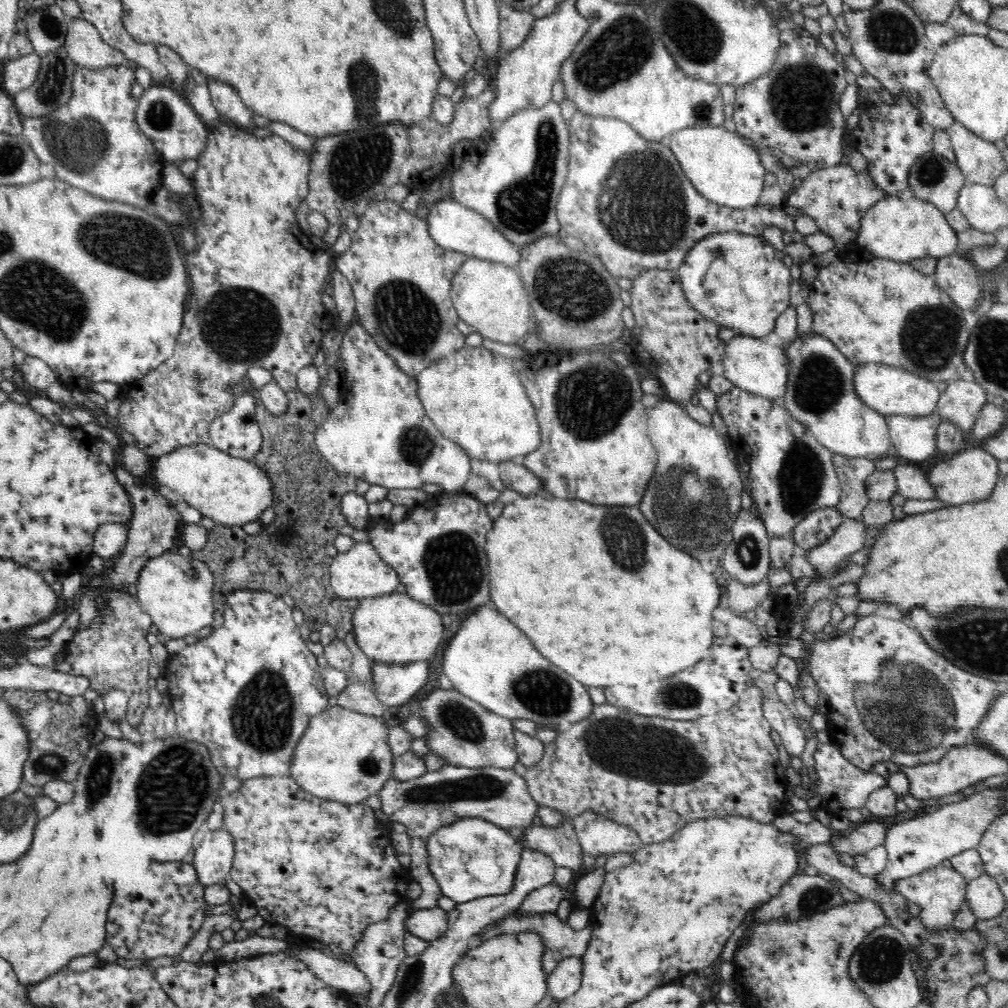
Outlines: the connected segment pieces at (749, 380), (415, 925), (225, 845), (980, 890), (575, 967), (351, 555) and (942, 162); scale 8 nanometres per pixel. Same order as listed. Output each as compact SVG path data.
M735 335L725 344L723 375L745 392L776 400L785 396L789 378L789 358L785 350L773 339L760 339L752 336Z
M440 907L420 908L412 914L406 914L403 921L403 929L407 930L428 942L443 937L448 928L447 912Z
M224 826L207 832L193 853L194 869L204 887L223 882L230 875L235 846L232 835Z
M986 872L968 882L965 895L972 912L980 920L998 918L1006 906L1001 888Z
M581 957L562 959L559 965L547 975L547 994L556 1001L572 996L581 984Z
M370 541L354 543L350 550L343 553L333 553L332 566L330 566L330 574L332 574L332 590L336 594L340 594L339 598L358 600L364 598L376 598L396 592L400 586L400 579L396 575L396 571L380 557L380 553L376 552L376 547Z
M929 151L912 165L908 194L932 203L943 213L957 206L957 198L967 184L958 165Z

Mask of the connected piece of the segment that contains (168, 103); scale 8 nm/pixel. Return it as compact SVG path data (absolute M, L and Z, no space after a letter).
M172 84L156 85L143 90L136 110L136 123L168 163L196 159L206 146L207 126Z

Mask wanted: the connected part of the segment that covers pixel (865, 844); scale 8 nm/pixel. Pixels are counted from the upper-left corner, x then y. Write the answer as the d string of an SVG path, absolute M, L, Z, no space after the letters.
M880 818L864 822L852 830L848 836L834 837L830 842L837 854L859 855L885 844L886 827Z

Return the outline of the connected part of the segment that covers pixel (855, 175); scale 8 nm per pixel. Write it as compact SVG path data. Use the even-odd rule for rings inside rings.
M842 163L830 168L812 171L806 179L802 180L802 184L798 188L794 188L790 195L787 196L787 205L802 208L803 214L813 218L819 230L831 236L839 245L857 240L861 218L864 213L869 208L872 208L878 200L882 200L885 197L886 191L877 186L869 172L855 172L849 164Z

